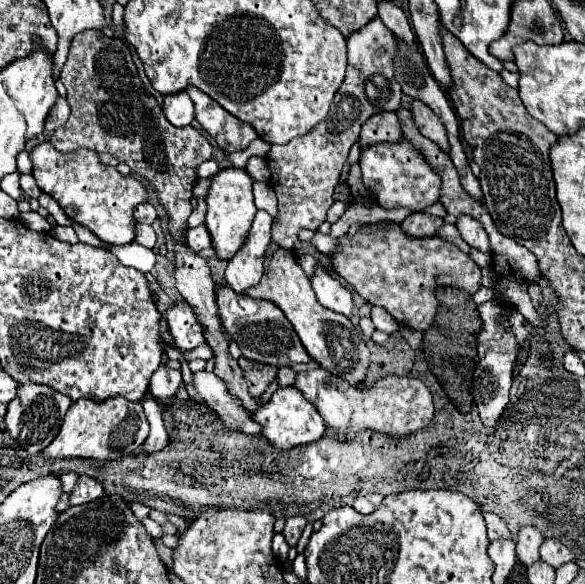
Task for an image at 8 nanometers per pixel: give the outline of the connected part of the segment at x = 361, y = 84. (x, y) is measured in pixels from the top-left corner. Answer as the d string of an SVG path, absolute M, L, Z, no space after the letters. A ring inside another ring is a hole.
M380 16L372 18L364 28L352 32L346 42L346 80L334 96L328 118L306 136L298 136L288 144L270 146L270 152L266 156L268 168L272 172L270 186L278 196L278 216L272 224L272 240L286 250L294 248L300 230L318 230L318 226L326 220L326 212L334 204L334 186L338 184L350 146L358 140L362 122L376 112L396 110L400 106L402 88L394 78L394 58L398 52L398 44Z

